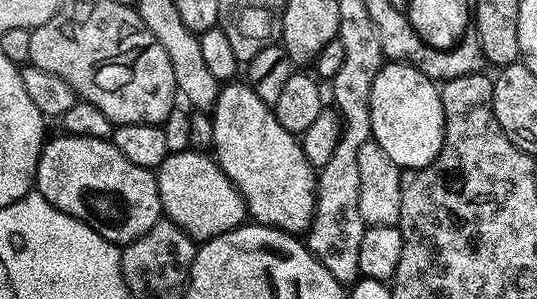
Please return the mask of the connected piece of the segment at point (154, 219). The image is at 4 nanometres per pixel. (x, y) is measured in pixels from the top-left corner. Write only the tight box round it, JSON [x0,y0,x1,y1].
[34,132,163,244]

